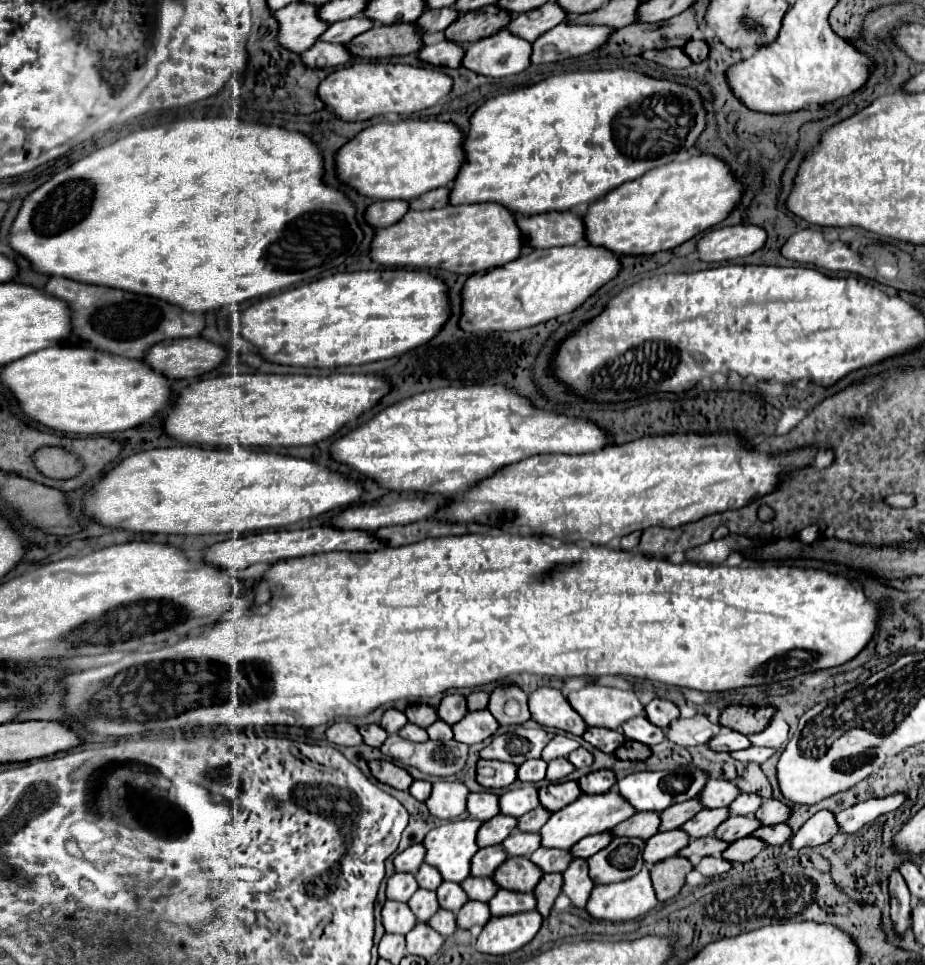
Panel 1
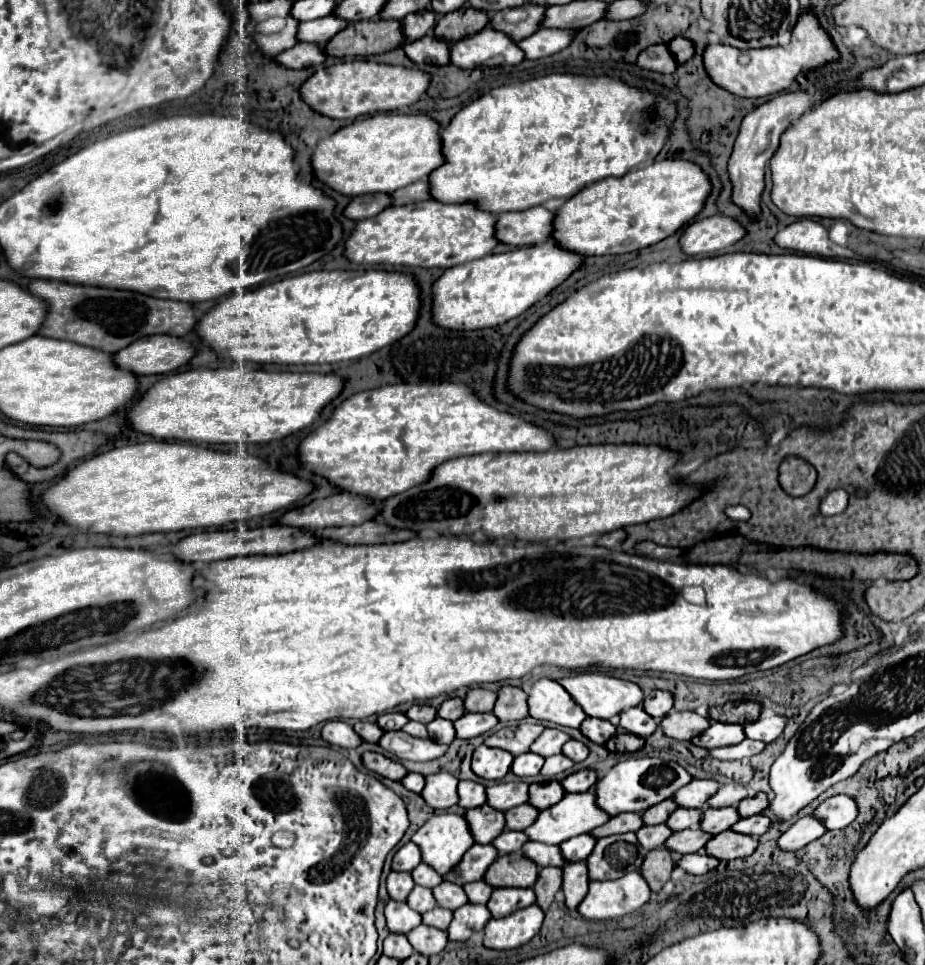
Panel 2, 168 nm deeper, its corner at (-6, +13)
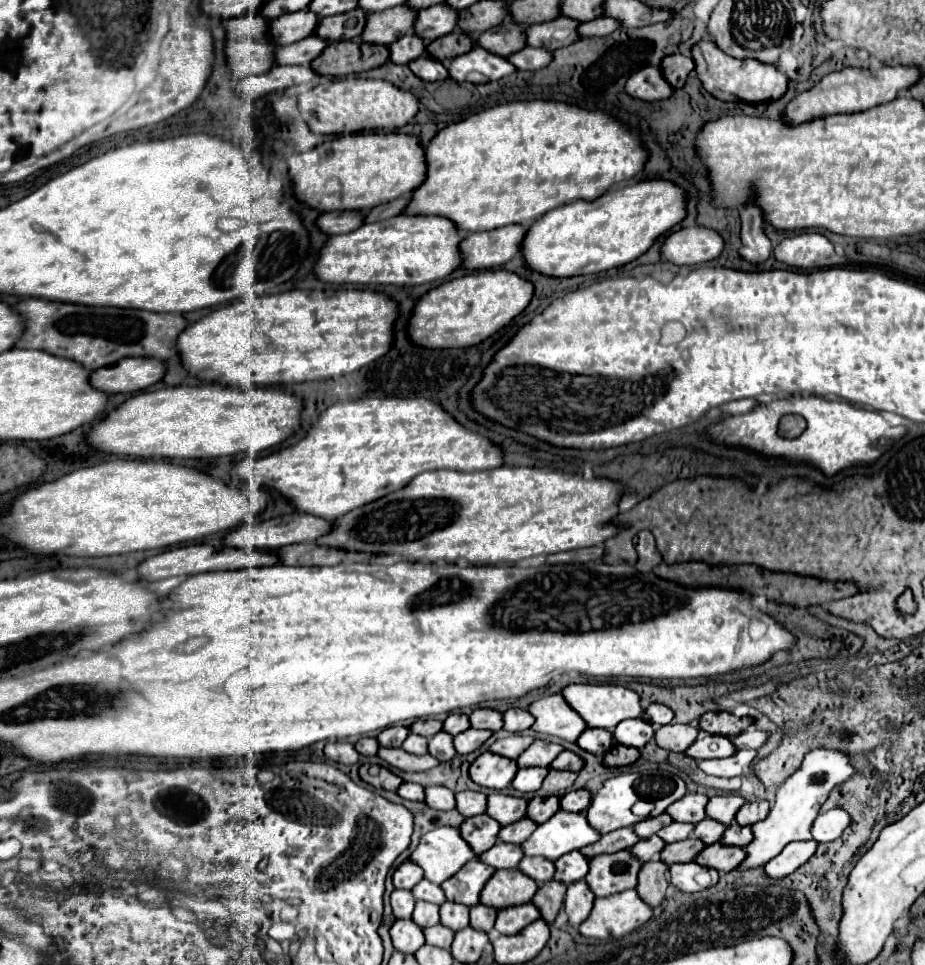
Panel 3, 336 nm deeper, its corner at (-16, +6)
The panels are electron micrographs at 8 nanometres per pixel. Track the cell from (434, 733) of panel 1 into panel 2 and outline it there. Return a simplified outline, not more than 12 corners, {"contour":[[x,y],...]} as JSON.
{"contour":[[432,720],[428,738],[450,744],[456,736],[452,722]]}

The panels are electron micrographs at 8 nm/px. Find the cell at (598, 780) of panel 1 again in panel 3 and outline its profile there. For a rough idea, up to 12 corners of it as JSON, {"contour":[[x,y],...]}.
{"contour":[[588,789],[568,791],[560,799],[564,811],[586,811],[590,805]]}

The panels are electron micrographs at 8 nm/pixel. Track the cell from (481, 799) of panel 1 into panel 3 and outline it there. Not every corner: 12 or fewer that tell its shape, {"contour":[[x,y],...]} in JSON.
{"contour":[[456,793],[456,809],[464,817],[486,813],[486,795]]}

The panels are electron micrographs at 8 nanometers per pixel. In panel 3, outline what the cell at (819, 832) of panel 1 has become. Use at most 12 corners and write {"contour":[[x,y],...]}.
{"contour":[[792,841],[764,871],[784,877],[804,865],[816,853],[818,843]]}

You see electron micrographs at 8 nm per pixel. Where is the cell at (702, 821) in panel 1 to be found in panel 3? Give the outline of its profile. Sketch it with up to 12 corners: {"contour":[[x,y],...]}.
{"contour":[[670,823],[660,829],[666,843],[688,839],[694,825],[692,823]]}

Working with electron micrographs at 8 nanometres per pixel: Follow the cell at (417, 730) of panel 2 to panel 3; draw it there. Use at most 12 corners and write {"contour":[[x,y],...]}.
{"contour":[[416,733],[402,745],[406,751],[428,753],[428,739]]}

